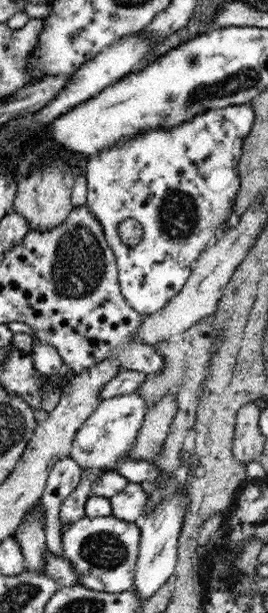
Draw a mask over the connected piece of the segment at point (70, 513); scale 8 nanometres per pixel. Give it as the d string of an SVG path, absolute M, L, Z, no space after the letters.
M83 468L78 487L62 502L59 518L61 526L76 523L86 516L85 505L92 495L91 485L95 480L95 472L91 468Z

